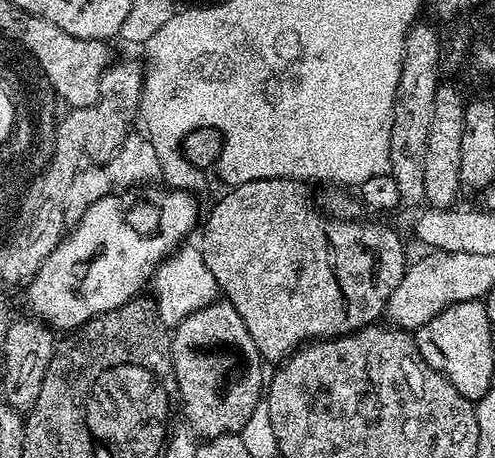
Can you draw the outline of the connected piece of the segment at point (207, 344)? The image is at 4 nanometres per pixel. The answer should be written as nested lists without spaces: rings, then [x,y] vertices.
[[[220,299],[201,311],[189,314],[180,325],[174,326],[171,333],[171,358],[175,368],[175,387],[181,401],[183,397],[183,413],[188,421],[186,424],[196,438],[210,439],[226,433],[238,434],[264,396],[265,362],[235,308],[226,299]]]

